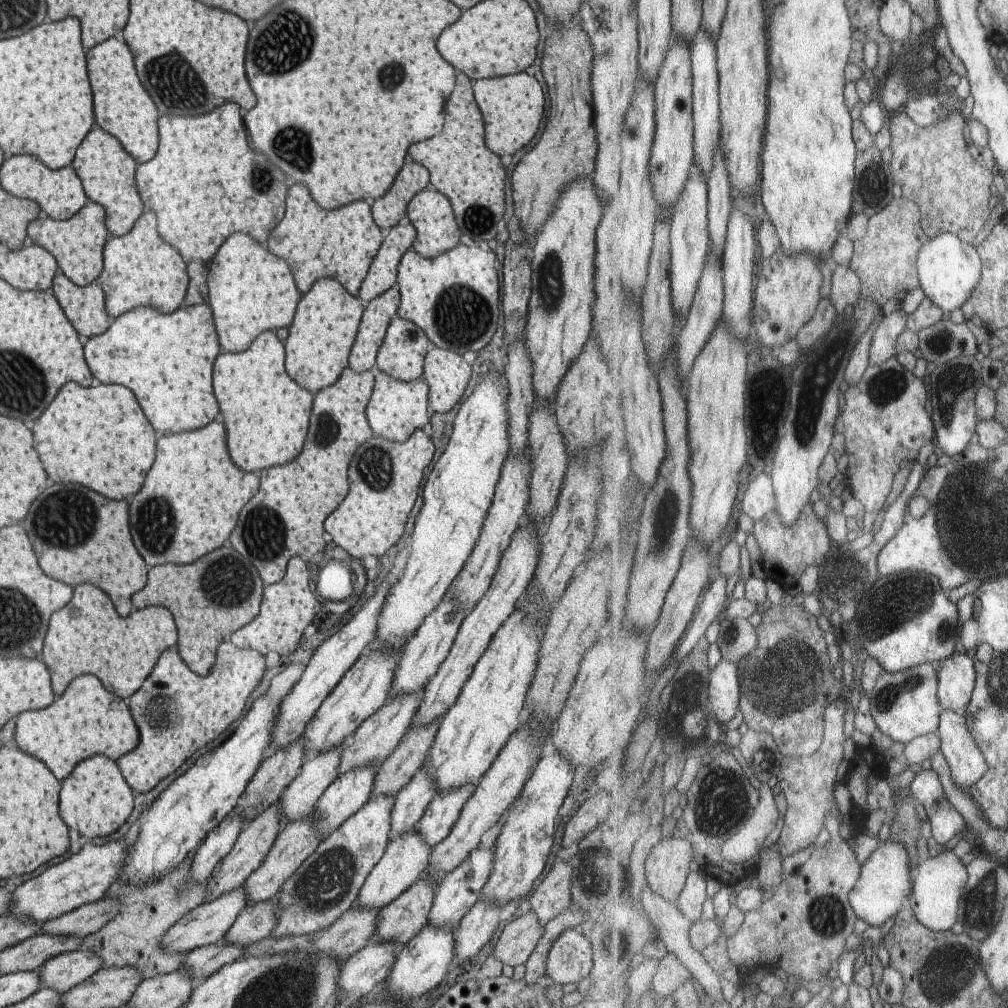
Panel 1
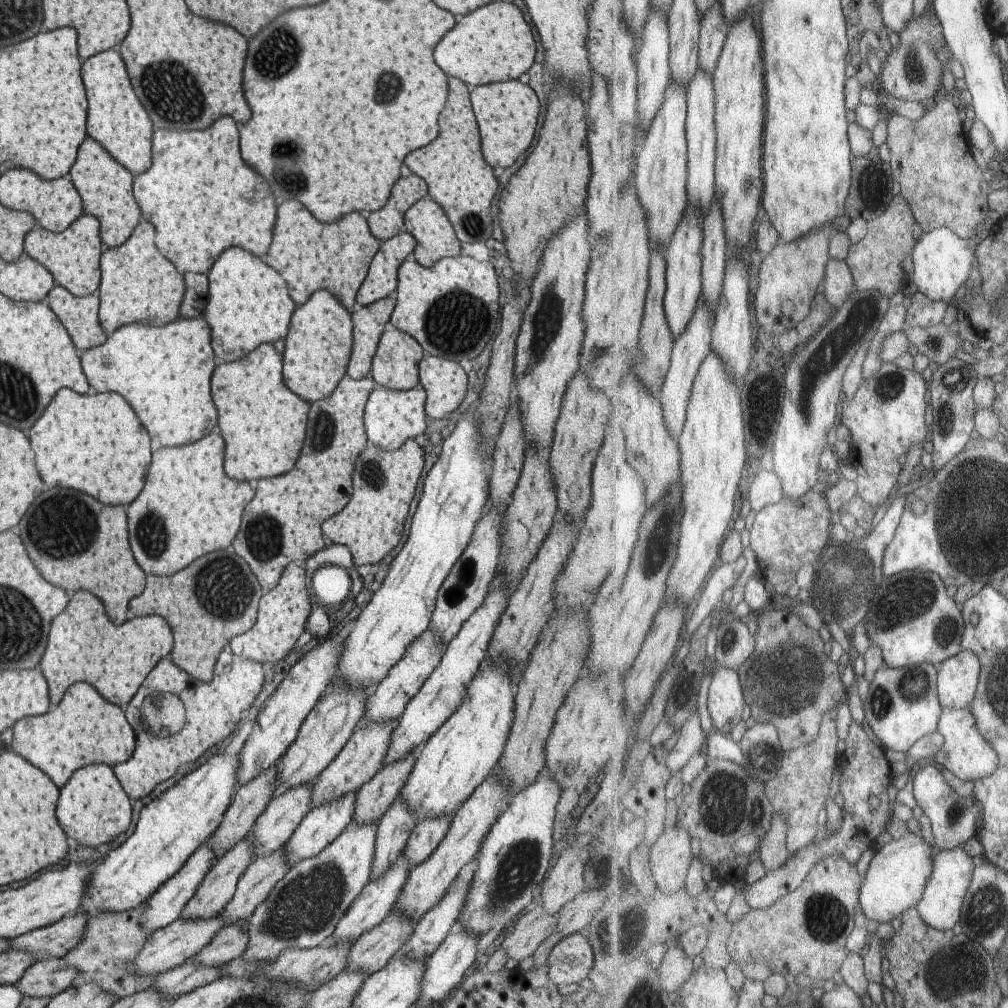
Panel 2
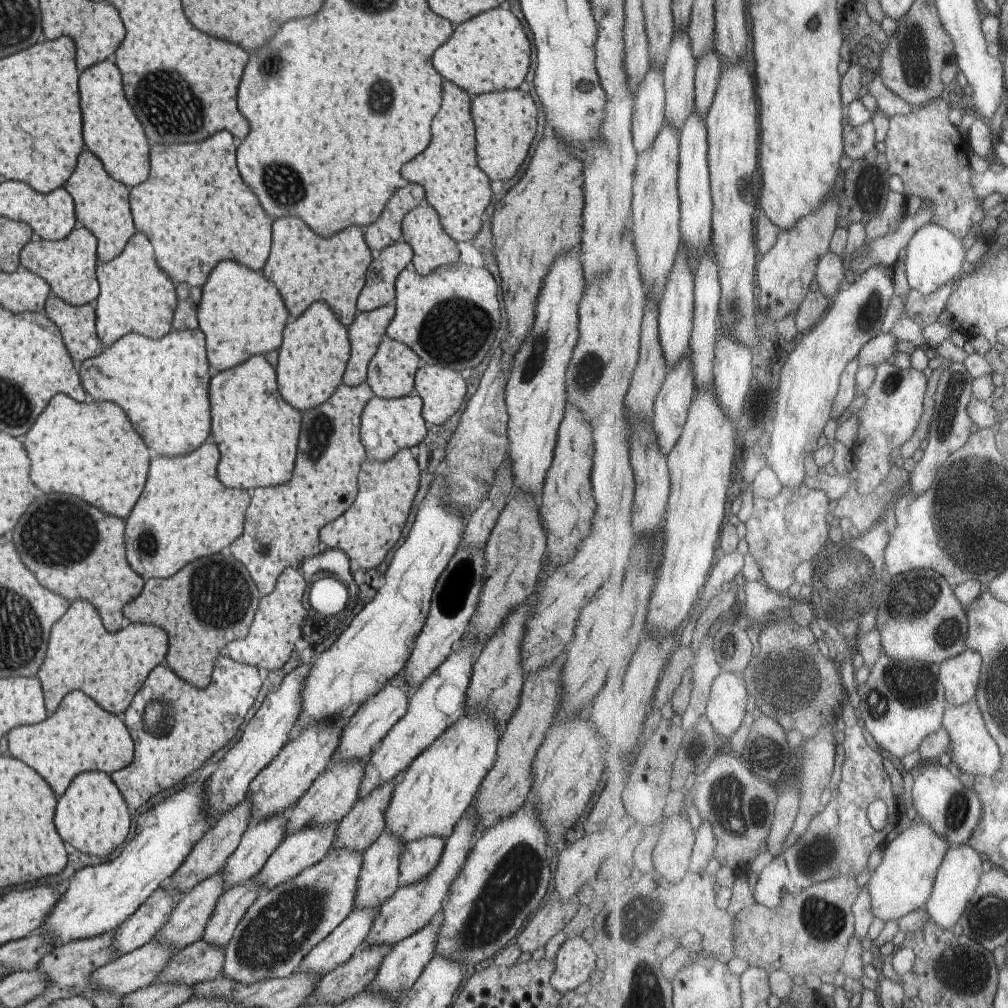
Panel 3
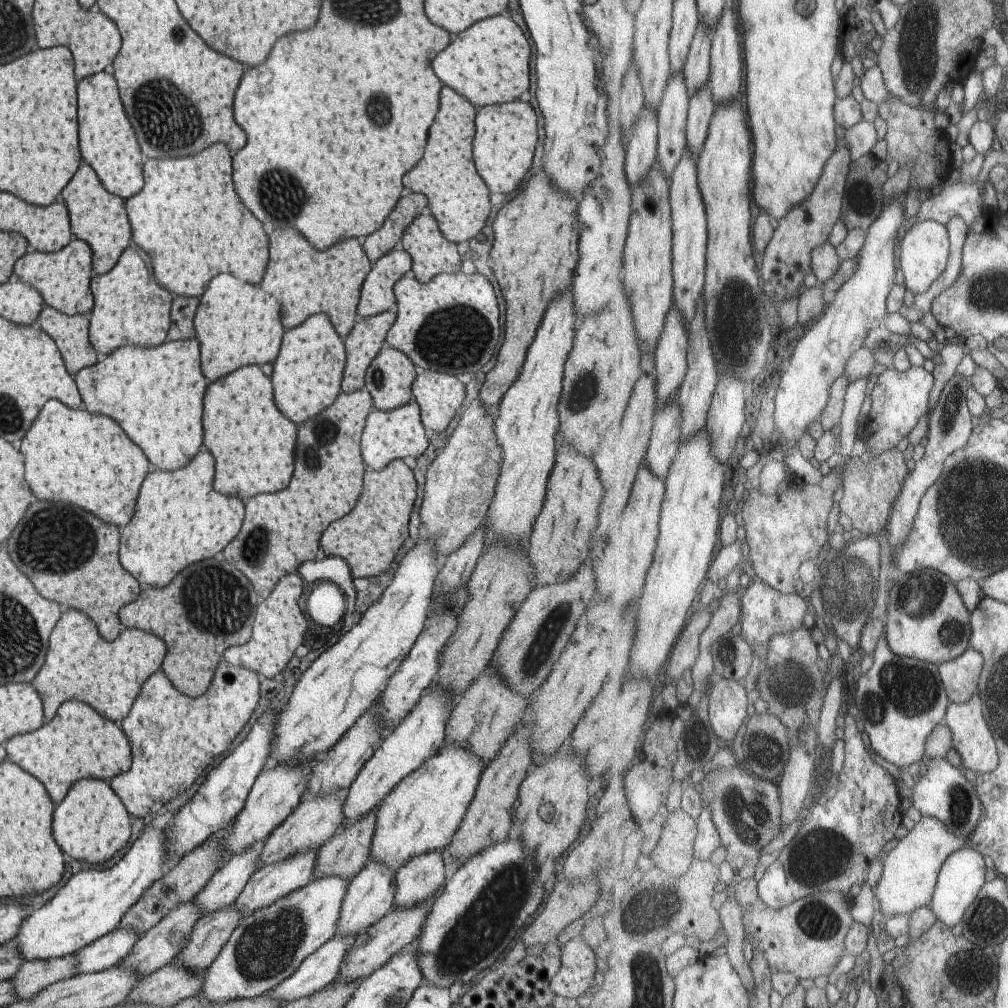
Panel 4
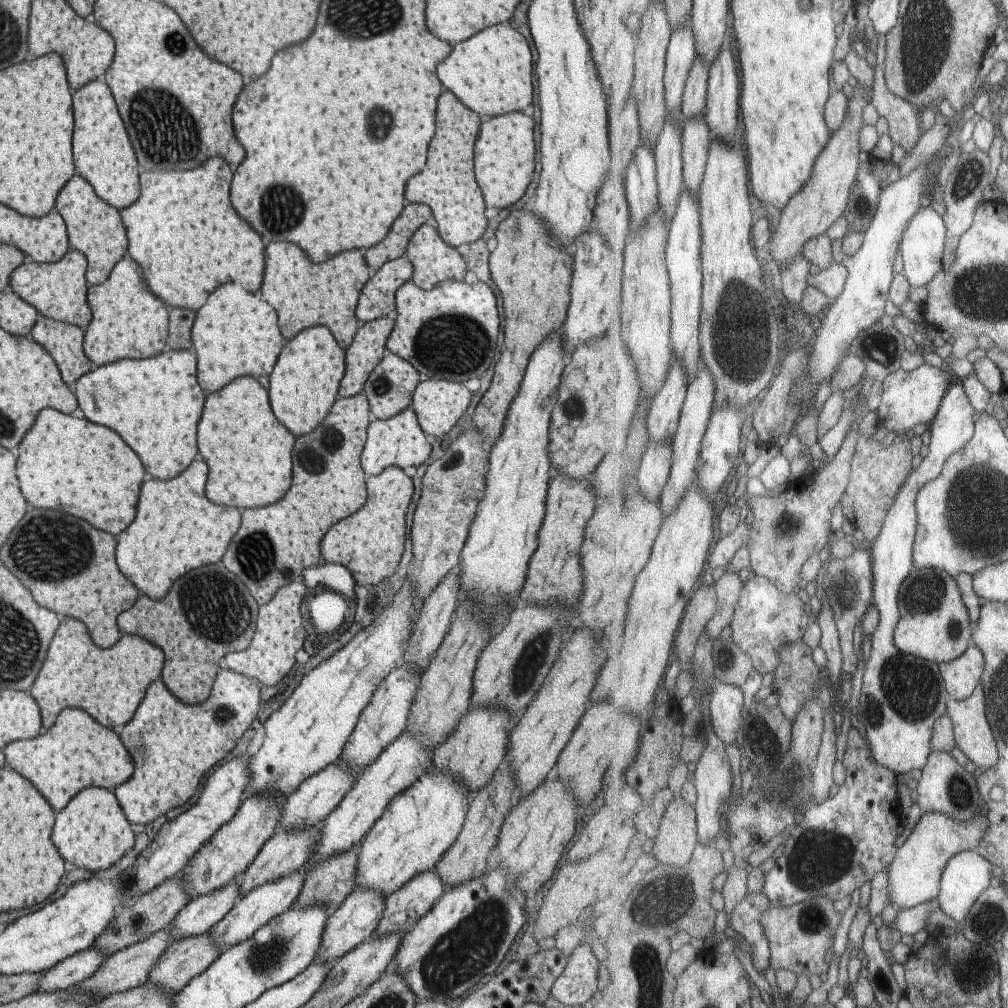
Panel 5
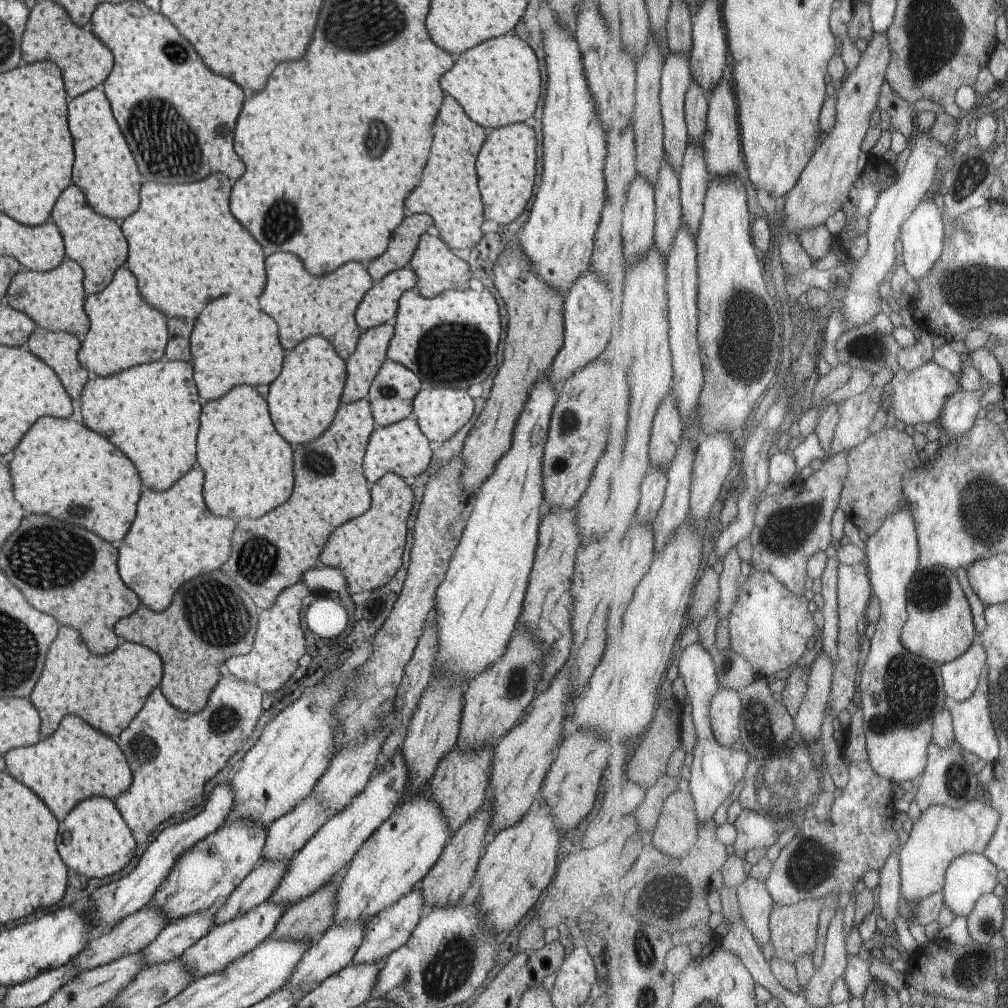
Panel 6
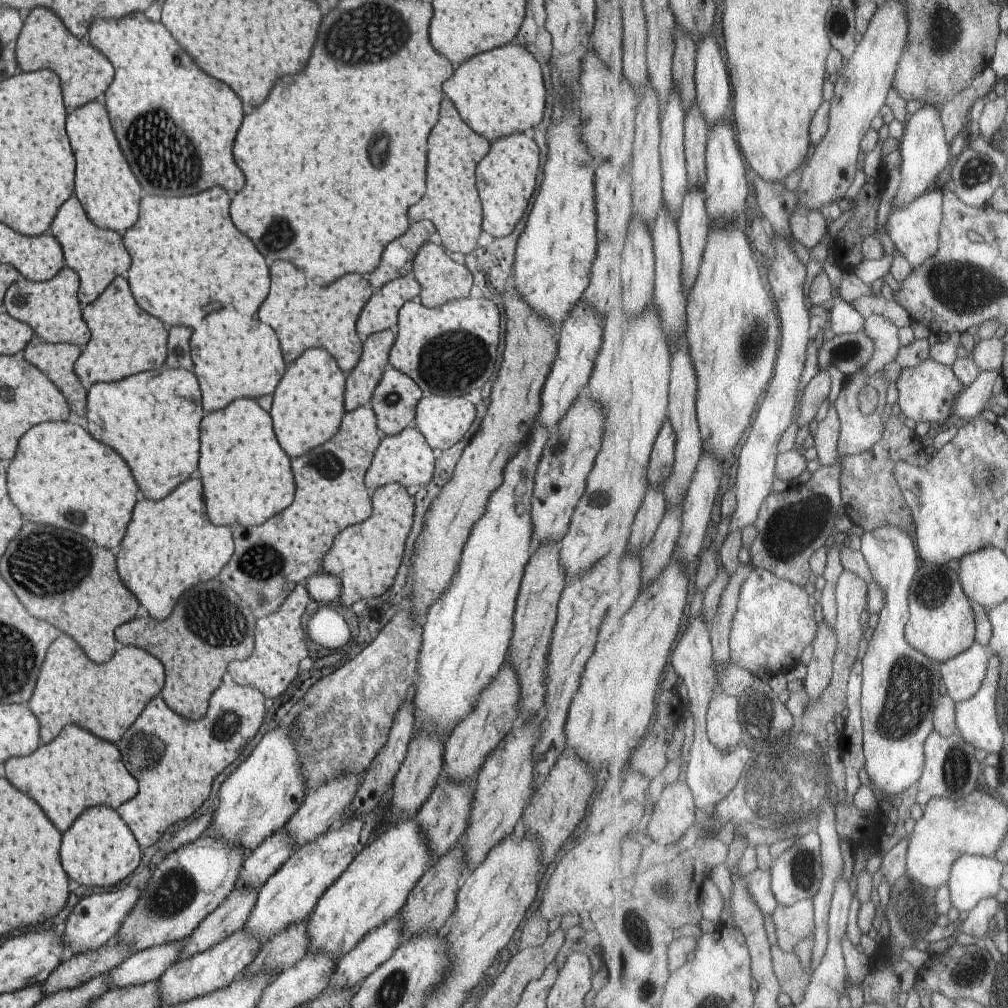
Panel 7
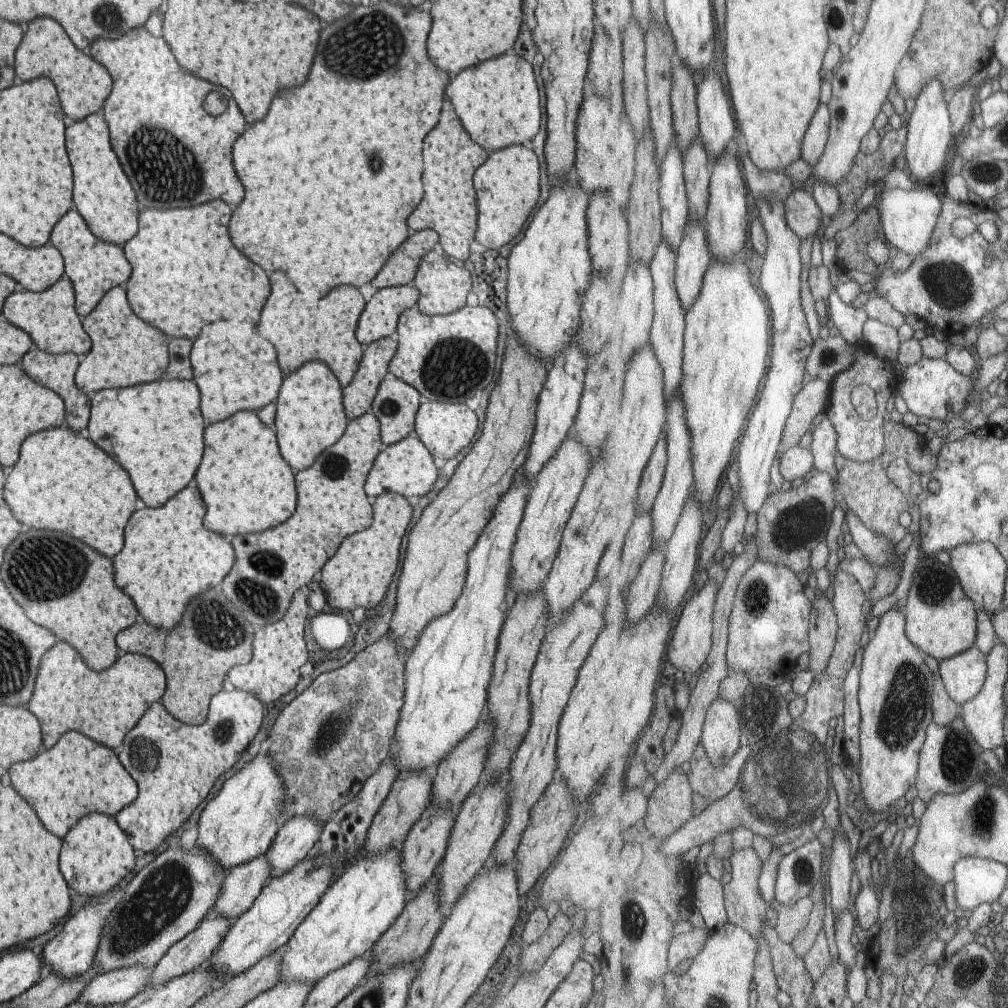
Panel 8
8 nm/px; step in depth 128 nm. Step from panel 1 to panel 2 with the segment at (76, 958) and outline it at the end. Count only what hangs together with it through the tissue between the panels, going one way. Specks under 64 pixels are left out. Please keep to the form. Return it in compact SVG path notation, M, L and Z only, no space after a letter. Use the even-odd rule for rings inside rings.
M62 957L34 961L15 982L21 998L52 997L73 982L77 970L71 970Z

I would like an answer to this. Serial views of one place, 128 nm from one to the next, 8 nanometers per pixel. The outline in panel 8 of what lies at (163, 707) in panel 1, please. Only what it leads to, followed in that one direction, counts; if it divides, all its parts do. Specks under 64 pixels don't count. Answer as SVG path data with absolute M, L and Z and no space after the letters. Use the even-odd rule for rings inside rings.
M221 689L211 696L205 720L199 726L187 726L179 722L163 708L160 701L147 707L147 712L142 714L135 726L125 734L121 752L117 754L123 768L135 781L137 796L131 804L119 810L114 819L117 826L127 835L127 840L136 854L155 850L171 832L177 830L189 818L193 809L205 800L217 778L239 760L247 744L257 734L261 720L263 720L263 706L259 700L237 689L230 692Z

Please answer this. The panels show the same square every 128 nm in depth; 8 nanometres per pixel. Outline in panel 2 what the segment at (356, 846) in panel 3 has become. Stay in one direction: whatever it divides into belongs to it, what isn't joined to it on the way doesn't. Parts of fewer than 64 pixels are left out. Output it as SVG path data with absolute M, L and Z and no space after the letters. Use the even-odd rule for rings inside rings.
M409 752L405 758L393 764L382 766L365 784L359 787L353 802L351 823L376 824L385 811L398 797L403 782L407 780L416 752Z

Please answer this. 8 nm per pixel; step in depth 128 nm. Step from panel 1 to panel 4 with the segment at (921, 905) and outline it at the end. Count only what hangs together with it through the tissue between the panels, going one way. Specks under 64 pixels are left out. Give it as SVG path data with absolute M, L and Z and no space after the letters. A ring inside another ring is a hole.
M967 846L952 854L943 865L937 883L937 890L930 905L939 914L941 921L949 924L949 926L957 926L965 918L967 910L977 900L987 883L987 860L985 860L985 855L973 847Z

